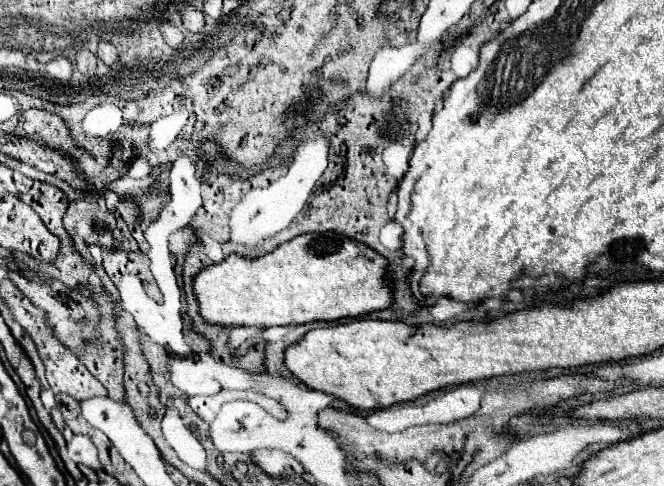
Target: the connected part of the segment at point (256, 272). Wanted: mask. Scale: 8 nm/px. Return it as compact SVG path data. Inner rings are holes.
M334 232L302 234L262 256L244 256L244 254L226 256L222 262L208 266L194 276L192 292L196 296L202 320L206 324L216 324L224 328L234 326L272 328L308 322L332 322L388 308L392 304L392 292L382 280L384 272L386 260L364 244L358 244Z

